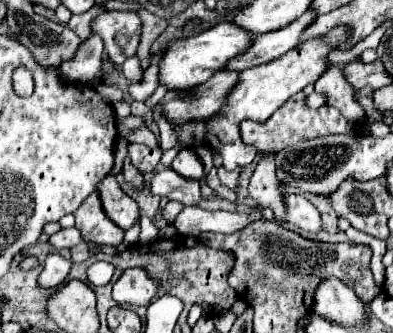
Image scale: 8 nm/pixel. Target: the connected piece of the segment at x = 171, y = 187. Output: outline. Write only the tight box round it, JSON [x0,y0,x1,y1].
[150,169,201,205]

